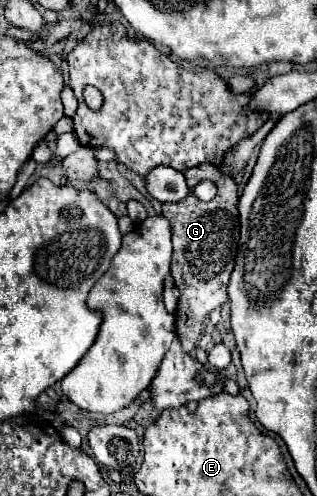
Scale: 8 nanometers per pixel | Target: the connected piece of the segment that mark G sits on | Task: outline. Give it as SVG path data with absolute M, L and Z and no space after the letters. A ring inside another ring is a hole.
M203 164L203 166L195 166L183 172L187 178L187 186L189 186L189 194L187 198L179 200L179 202L167 202L163 204L163 216L171 222L171 232L173 232L173 260L171 260L171 276L175 280L175 286L181 290L181 298L177 304L177 312L175 312L175 320L177 320L177 334L179 340L183 342L183 350L191 352L203 332L203 322L199 322L203 316L207 316L211 310L219 308L221 304L227 302L227 282L229 276L233 272L233 256L237 252L237 242L239 242L239 212L237 212L237 202L239 202L239 192L237 192L237 184L233 180L233 176L225 176L221 174L215 166L211 164ZM201 180L211 180L217 186L217 196L211 202L201 202L195 194L193 188L201 182Z

